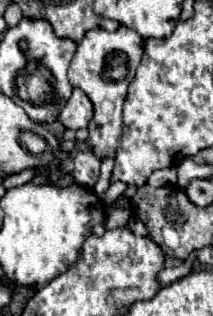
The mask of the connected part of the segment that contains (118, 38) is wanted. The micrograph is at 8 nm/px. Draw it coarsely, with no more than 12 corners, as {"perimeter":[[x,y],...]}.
{"perimeter":[[89,31],[69,81],[93,103],[87,147],[115,157],[143,39]]}

